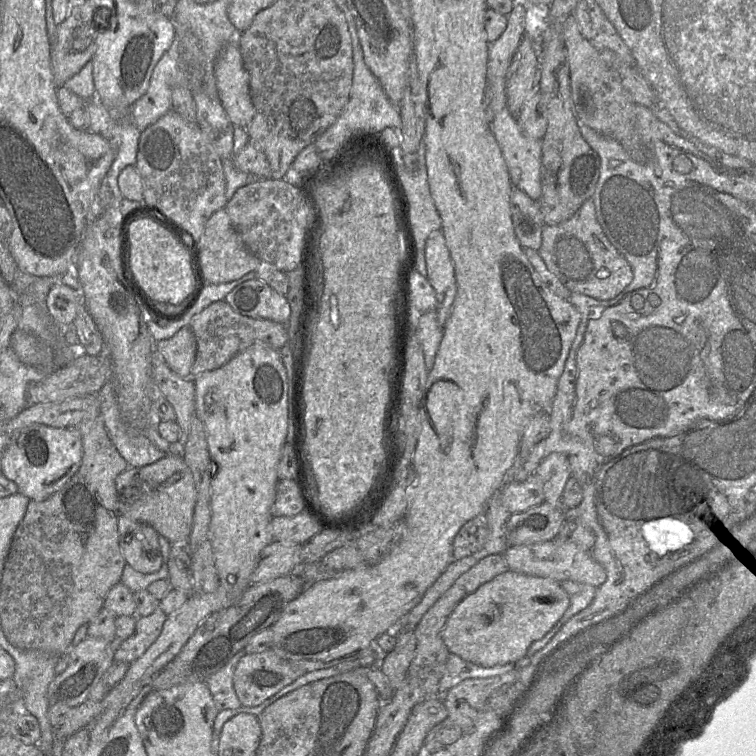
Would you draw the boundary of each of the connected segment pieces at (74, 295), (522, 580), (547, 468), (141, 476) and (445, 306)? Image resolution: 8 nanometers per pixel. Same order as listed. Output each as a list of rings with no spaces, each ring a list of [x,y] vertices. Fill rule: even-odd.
[[[58,282],[47,295],[46,311],[56,324],[66,327],[73,323],[78,305],[81,302],[83,302],[81,292]]]
[[[508,569],[456,604],[441,630],[441,637],[451,654],[458,655],[467,662],[482,667],[515,663],[526,655],[534,641],[541,639],[558,623],[568,605],[568,594],[560,582]]]
[[[560,452],[547,455],[538,465],[535,474],[543,484],[544,502],[560,505],[565,484],[571,476],[567,456]]]
[[[166,454],[152,464],[130,467],[115,479],[119,516],[153,527],[171,544],[186,545],[192,531],[196,490],[193,475],[181,454]]]
[[[441,230],[433,231],[425,244],[427,280],[433,287],[436,298],[438,324],[444,329],[456,296],[454,267]]]

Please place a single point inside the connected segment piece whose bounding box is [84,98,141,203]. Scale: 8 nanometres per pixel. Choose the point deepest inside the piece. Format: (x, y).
(123, 136)

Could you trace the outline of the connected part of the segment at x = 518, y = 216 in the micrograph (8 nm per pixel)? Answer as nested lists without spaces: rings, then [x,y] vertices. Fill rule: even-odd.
[[[513,186],[510,193],[510,211],[515,235],[523,249],[539,250],[544,228],[538,201]]]

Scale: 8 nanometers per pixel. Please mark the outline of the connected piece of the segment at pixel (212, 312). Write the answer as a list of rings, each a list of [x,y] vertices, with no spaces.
[[[224,300],[213,302],[195,314],[189,326],[197,342],[196,356],[191,368],[191,376],[193,377],[204,371],[214,370],[225,365],[255,341],[267,343],[275,350],[280,350],[288,343],[286,324],[243,316],[235,312]]]

